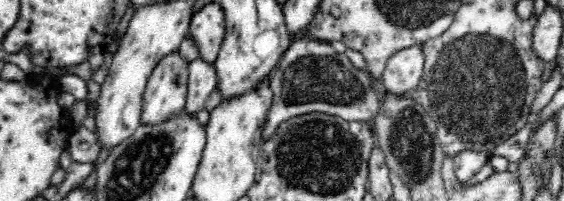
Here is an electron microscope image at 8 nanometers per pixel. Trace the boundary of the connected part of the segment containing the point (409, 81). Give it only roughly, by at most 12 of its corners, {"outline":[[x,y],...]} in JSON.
{"outline":[[424,48],[388,58],[382,83],[391,93],[415,88],[424,75]]}

